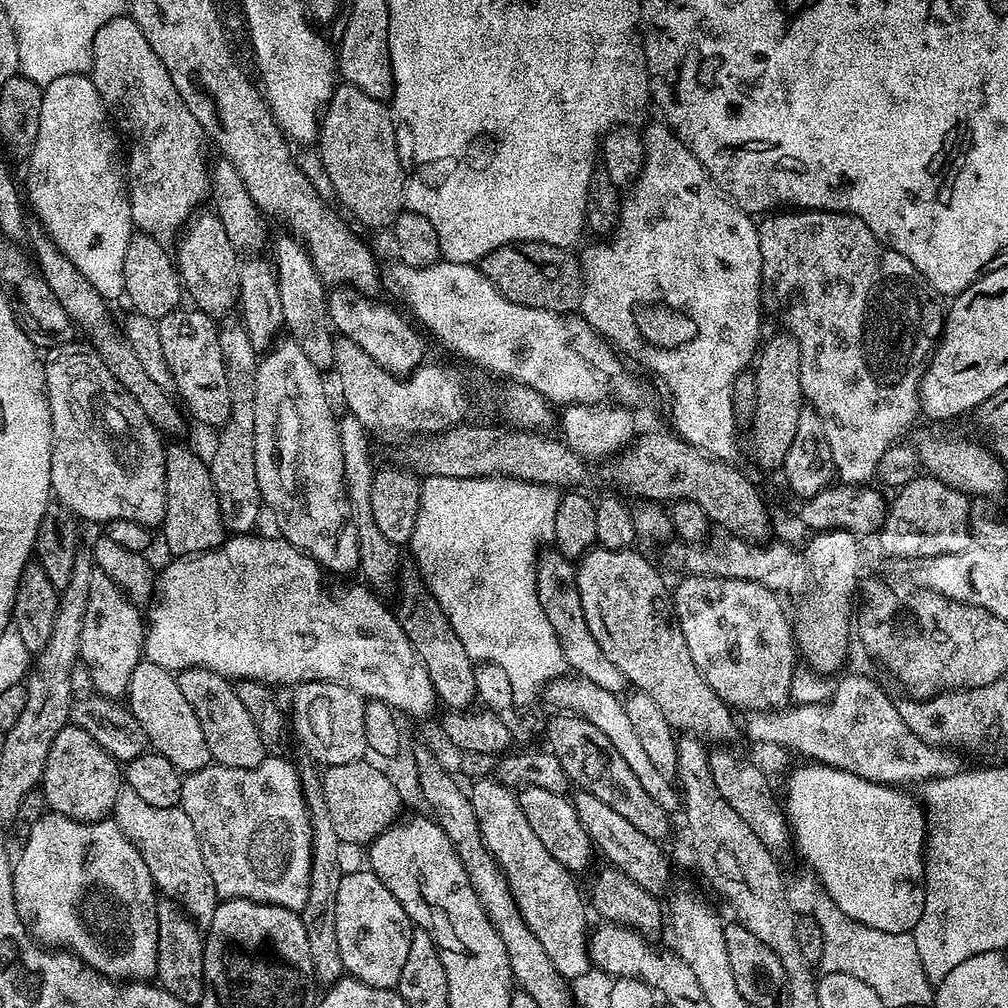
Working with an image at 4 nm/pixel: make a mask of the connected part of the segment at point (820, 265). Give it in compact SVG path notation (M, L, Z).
M784 210L779 214L768 214L759 221L760 249L762 250L762 292L765 297L780 300L784 307L784 324L788 335L792 336L800 351L800 381L805 401L821 416L825 428L824 442L827 455L840 484L867 485L876 475L876 467L882 454L901 439L900 436L920 412L920 379L925 374L926 365L944 330L946 304L939 292L922 278L922 274L902 254L887 248L866 226L866 222L846 212L817 212L815 210Z

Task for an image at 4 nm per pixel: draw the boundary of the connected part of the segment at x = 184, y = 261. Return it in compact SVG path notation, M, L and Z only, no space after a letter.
M201 211L191 217L190 223L179 233L178 241L180 245L174 248L174 259L176 266L180 270L183 291L193 300L195 307L213 318L224 318L228 311L235 309L238 304L240 287L238 286L238 274L240 273L241 257L238 253L237 245L230 242L230 234L226 234L226 226L222 226L220 217L215 211Z

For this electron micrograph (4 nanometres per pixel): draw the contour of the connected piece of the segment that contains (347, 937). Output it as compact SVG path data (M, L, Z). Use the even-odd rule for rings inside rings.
M371 870L364 872L349 871L338 886L338 906L334 914L334 926L338 926L338 947L342 953L342 962L347 975L360 980L371 988L396 988L398 978L402 978L402 965L406 963L406 954L410 951L412 937L412 919L402 910L398 898L382 886L382 882Z

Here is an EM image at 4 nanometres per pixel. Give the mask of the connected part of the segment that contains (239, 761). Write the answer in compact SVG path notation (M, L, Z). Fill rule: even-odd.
M187 668L175 673L175 677L178 690L182 690L186 702L190 702L190 710L198 714L202 738L206 738L206 746L215 763L231 768L253 768L266 759L266 745L262 736L258 734L258 728L254 726L249 711L242 706L233 681L205 668Z

